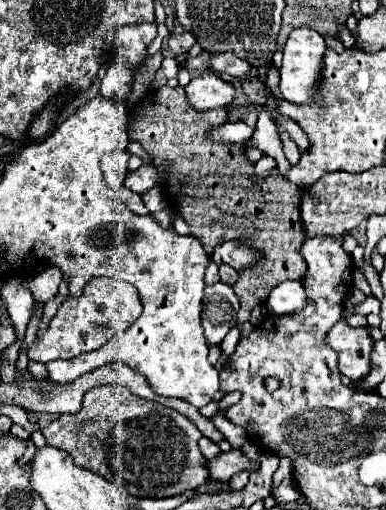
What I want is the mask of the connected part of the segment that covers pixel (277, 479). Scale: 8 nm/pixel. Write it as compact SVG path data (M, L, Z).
M281 458L278 469L273 474L272 488L278 486L285 478L292 477L292 461L289 458Z

